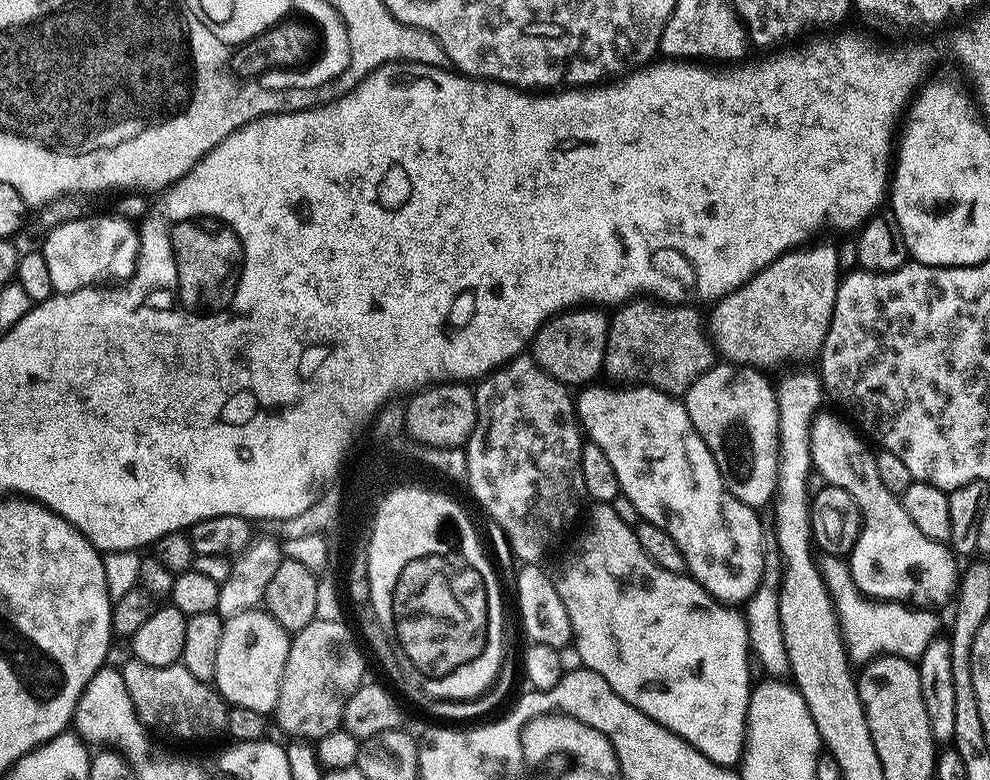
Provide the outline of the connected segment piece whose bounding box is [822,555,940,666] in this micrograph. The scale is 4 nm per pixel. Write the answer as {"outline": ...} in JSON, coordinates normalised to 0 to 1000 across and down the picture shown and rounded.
{"outline":[[[837,712],[831,717],[833,751],[840,765],[857,845],[862,853],[872,854],[886,841],[914,841],[924,847],[946,819],[949,795],[944,783],[930,782],[913,772],[882,768],[870,758],[858,724],[852,717]]]}

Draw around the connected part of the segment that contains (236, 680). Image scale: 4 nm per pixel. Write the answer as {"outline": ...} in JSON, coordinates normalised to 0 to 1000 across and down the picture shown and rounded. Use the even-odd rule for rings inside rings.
{"outline":[[[256,778],[252,781],[249,785],[244,785],[240,787],[236,787],[235,791],[226,795],[226,806],[224,808],[224,823],[220,823],[220,849],[218,850],[218,871],[216,873],[216,881],[219,887],[222,888],[223,892],[226,894],[227,899],[235,908],[247,908],[248,910],[253,910],[253,890],[255,890],[255,905],[259,903],[259,905],[263,905],[263,913],[265,913],[265,905],[269,905],[269,897],[275,897],[277,901],[281,900],[281,885],[283,883],[283,872],[281,869],[281,862],[285,862],[287,855],[289,854],[289,838],[293,833],[293,826],[290,821],[292,813],[284,800],[279,799],[279,794],[275,791],[274,786],[270,782],[264,782],[262,778]],[[265,846],[275,846],[275,849],[267,849],[267,851],[275,851],[275,854],[279,854],[279,856],[265,856]],[[257,851],[261,851],[261,856],[257,856],[257,859],[261,859],[261,867],[257,867],[257,872],[253,872],[253,854],[257,854]]]}

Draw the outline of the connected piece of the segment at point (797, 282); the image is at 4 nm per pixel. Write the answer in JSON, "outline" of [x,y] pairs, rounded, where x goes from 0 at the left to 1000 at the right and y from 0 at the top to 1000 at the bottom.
{"outline":[[[812,315],[788,328],[748,369],[718,391],[719,406],[713,410],[713,426],[720,447],[726,455],[728,451],[734,465],[777,474],[827,458],[838,423],[849,349],[843,317],[820,317]]]}

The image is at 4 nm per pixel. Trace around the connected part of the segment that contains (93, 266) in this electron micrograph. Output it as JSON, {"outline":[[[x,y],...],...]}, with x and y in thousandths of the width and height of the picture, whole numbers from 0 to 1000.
{"outline":[[[89,277],[68,282],[47,299],[42,322],[51,345],[54,376],[75,374],[102,363],[101,359],[121,333],[121,323],[136,324],[139,297],[121,277]]]}

